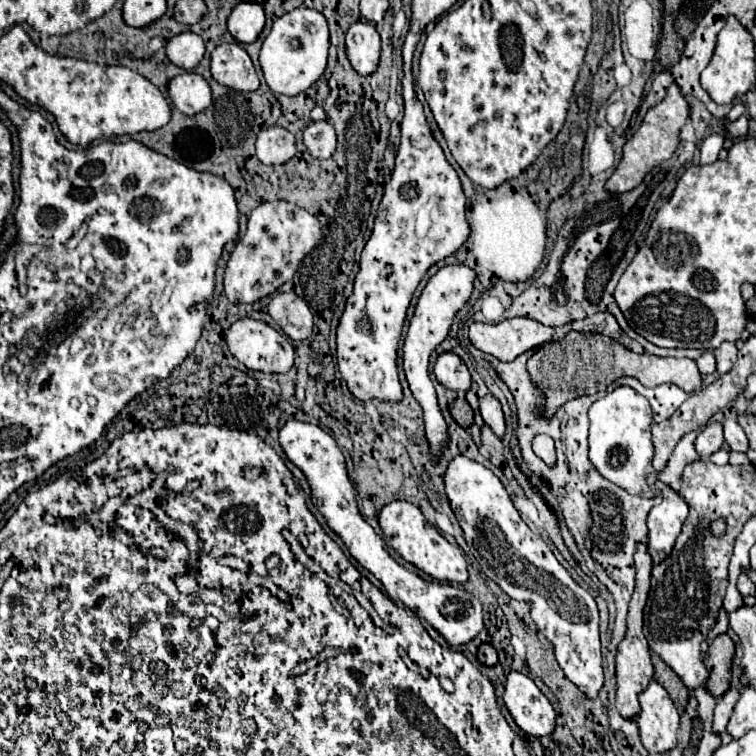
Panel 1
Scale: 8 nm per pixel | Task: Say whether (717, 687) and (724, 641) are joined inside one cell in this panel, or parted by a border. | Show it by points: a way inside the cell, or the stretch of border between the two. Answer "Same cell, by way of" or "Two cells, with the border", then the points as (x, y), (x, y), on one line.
Same cell, by way of (720, 664)

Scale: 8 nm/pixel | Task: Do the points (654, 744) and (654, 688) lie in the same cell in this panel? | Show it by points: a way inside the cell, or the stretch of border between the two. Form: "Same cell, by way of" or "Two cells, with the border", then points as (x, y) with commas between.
Same cell, by way of (645, 717)

